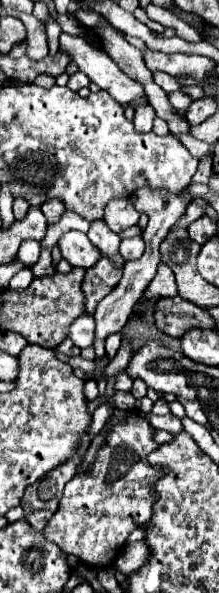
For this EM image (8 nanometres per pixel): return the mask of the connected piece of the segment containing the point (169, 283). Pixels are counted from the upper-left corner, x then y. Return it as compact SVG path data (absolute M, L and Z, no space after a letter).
M159 264L155 278L151 280L151 284L145 290L147 298L165 298L165 296L175 296L177 294L177 286L175 286L175 276L173 270L169 270L167 264Z

